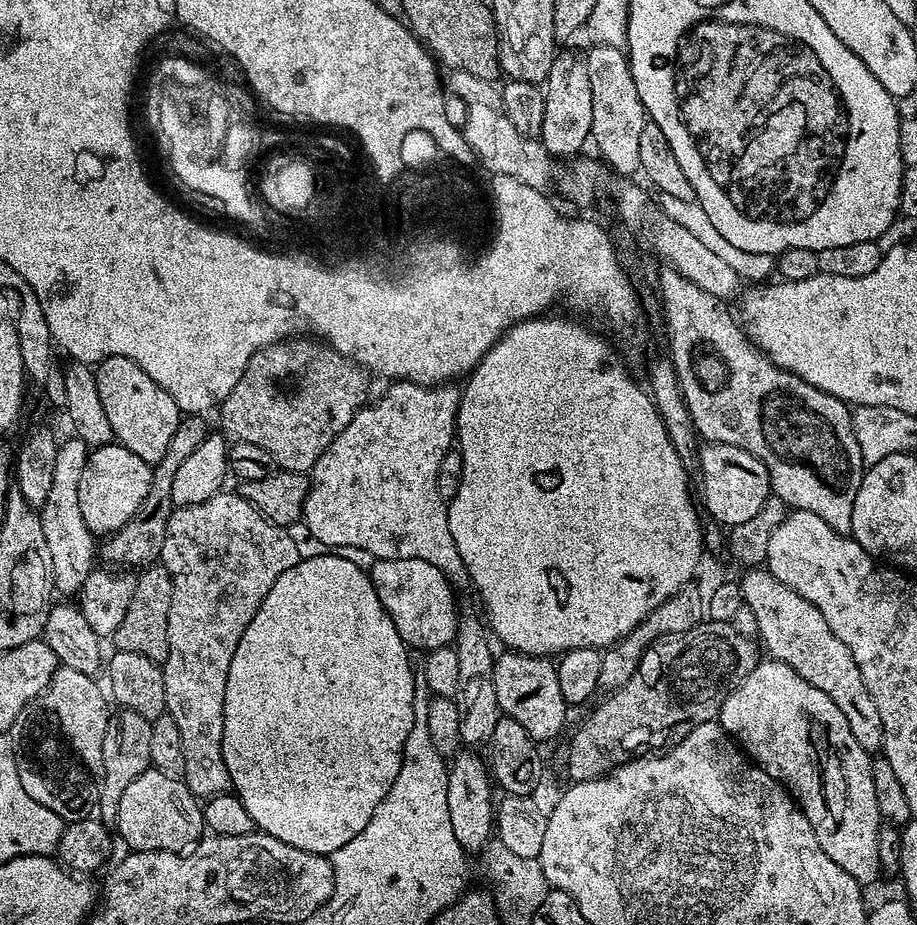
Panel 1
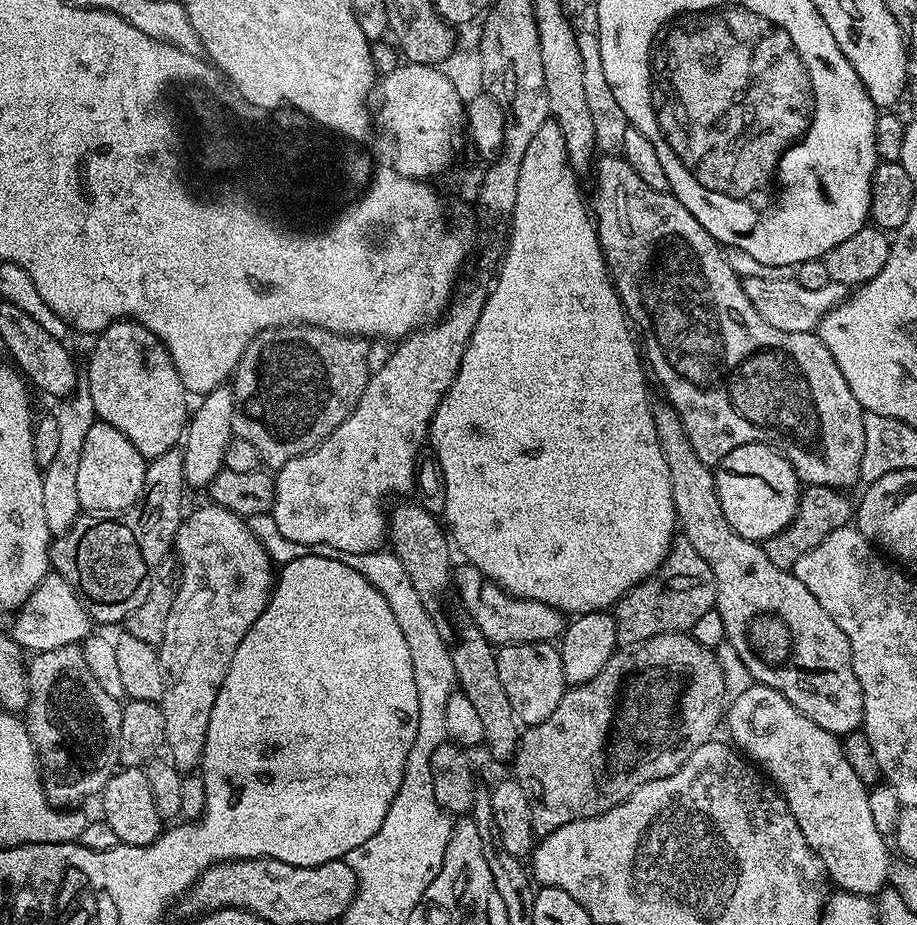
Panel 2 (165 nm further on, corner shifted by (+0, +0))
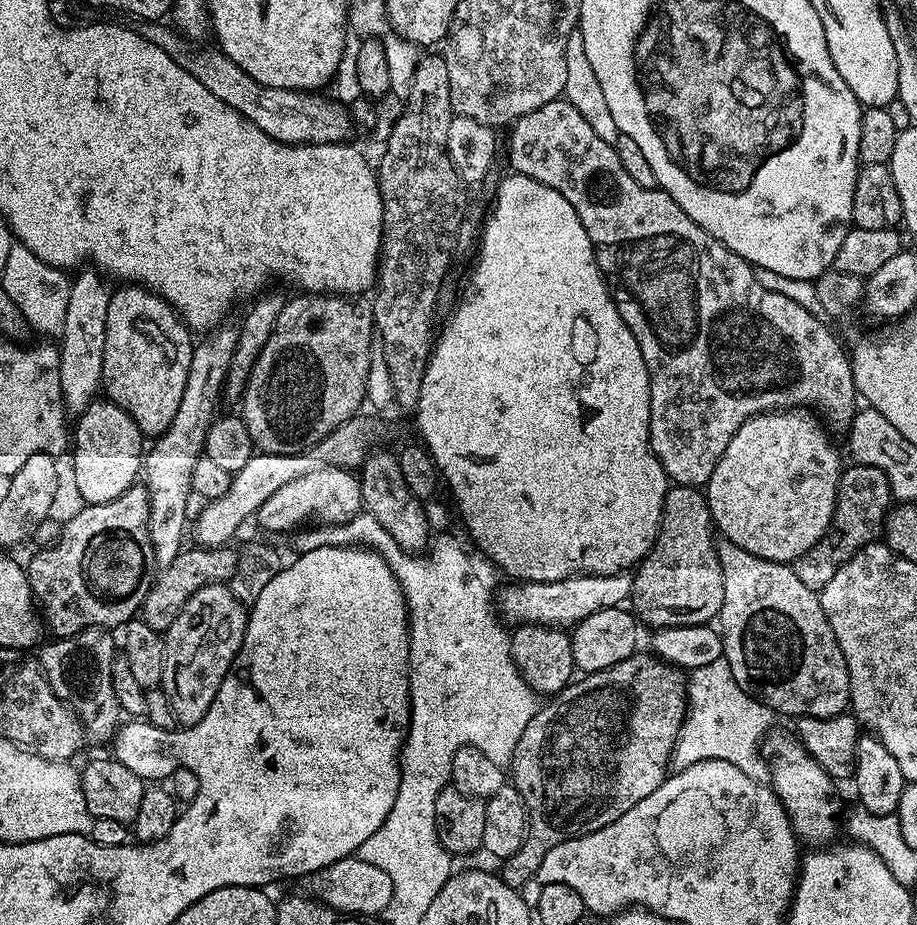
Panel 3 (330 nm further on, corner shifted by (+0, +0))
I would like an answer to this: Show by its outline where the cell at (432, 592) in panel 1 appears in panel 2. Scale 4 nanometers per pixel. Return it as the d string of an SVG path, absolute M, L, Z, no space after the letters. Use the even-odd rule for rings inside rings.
M464 562L455 569L454 583L457 592L460 593L462 602L470 610L470 614L475 618L476 623L480 625L482 634L494 646L503 646L506 644L547 644L549 642L559 641L564 635L566 627L565 613L559 612L554 606L546 606L546 602L534 602L530 598L518 598L512 596L504 588L485 580L482 570L478 570L474 565Z

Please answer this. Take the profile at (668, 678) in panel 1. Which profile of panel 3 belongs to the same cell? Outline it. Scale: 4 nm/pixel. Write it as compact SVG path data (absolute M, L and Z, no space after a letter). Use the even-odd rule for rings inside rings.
M640 655L627 656L624 660L619 660L614 667L605 668L602 672L589 672L583 677L584 681L580 681L579 678L573 679L561 692L555 693L549 699L552 701L545 708L544 705L537 707L534 718L530 718L526 730L522 730L522 738L518 738L518 746L514 746L510 765L510 783L518 790L528 811L528 832L524 835L520 849L512 856L503 857L501 864L504 865L498 869L498 875L501 880L504 880L506 886L520 890L523 889L523 884L533 883L538 866L542 866L542 858L546 858L546 854L550 850L554 850L554 846L567 840L577 840L579 836L585 836L594 830L602 830L602 826L610 826L610 822L614 822L614 818L622 818L622 814L626 814L626 810L630 810L630 806L638 806L638 802L642 802L642 798L646 798L646 794L654 794L654 790L658 790L658 786L662 786L670 768L670 757L672 749L676 747L680 725L683 724L686 715L686 680L685 677L680 677L683 676L681 669L664 663L655 655Z

